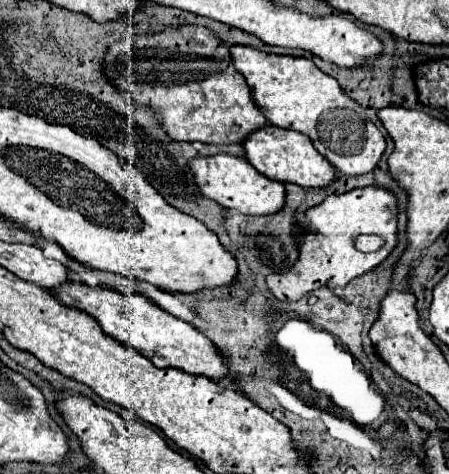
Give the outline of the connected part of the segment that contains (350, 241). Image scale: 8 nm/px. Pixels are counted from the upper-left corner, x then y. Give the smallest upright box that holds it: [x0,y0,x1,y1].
[266,185,398,301]

